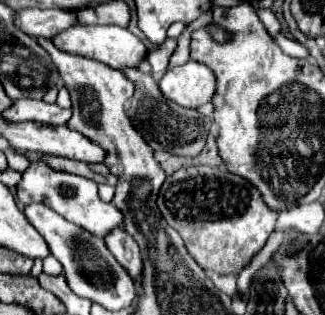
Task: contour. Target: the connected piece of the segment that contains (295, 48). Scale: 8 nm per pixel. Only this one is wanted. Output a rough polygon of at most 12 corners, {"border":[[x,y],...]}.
{"border":[[285,35],[271,39],[291,57],[307,57],[305,47]]}

